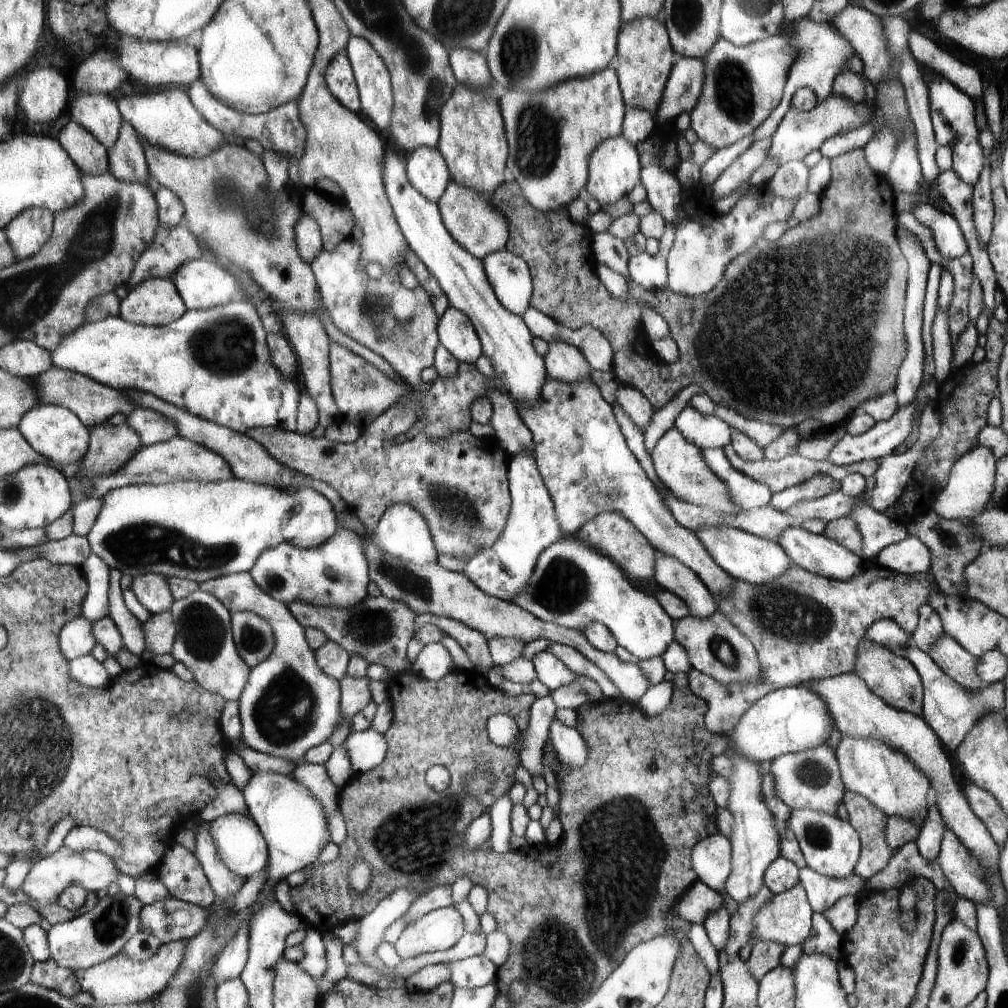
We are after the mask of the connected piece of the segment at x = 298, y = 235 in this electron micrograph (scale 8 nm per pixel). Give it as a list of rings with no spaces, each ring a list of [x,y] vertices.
[[[302,213],[294,226],[294,236],[300,258],[311,266],[323,249],[318,223],[308,213]]]

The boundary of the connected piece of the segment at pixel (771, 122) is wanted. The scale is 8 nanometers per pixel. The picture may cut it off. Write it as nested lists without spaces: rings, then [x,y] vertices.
[[[810,18],[800,19],[792,24],[794,24],[794,30],[787,35],[785,34],[785,37],[789,38],[791,45],[797,50],[797,57],[789,72],[785,94],[773,114],[753,132],[754,140],[773,136],[783,119],[782,116],[791,107],[794,93],[798,89],[810,87],[815,92],[818,103],[823,103],[827,98],[830,98],[834,94],[833,86],[837,74],[842,72],[846,59],[854,53],[851,44],[830,24],[816,23]]]

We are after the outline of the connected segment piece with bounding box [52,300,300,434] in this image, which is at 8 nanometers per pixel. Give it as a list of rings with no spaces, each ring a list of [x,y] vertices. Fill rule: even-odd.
[[[234,301],[229,305],[222,305],[211,309],[189,309],[177,323],[163,327],[149,327],[127,321],[121,314],[107,317],[97,322],[87,322],[83,328],[76,333],[69,334],[66,340],[62,341],[60,349],[52,352],[54,364],[64,370],[73,370],[90,375],[92,378],[100,381],[102,384],[117,388],[118,390],[138,390],[145,393],[158,395],[160,398],[167,400],[179,406],[182,410],[190,411],[209,421],[217,422],[225,427],[247,434],[250,428],[275,428],[297,432],[297,410],[300,404],[300,380],[286,379],[281,371],[274,366],[272,362],[271,350],[268,345],[268,334],[265,332],[262,321],[254,304],[244,301]]]

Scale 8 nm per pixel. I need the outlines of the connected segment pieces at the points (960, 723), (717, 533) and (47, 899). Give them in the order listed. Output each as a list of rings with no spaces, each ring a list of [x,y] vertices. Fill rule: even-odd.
[[[913,642],[905,648],[901,656],[909,659],[916,667],[921,681],[924,683],[924,718],[925,722],[933,728],[938,740],[942,740],[950,751],[955,751],[958,745],[969,733],[973,724],[979,718],[990,711],[1003,712],[1005,705],[1005,682],[1000,681],[991,685],[985,685],[979,691],[971,691],[960,686],[958,682],[951,679],[938,665],[932,657],[920,650]]]
[[[720,525],[697,531],[698,538],[704,543],[706,550],[713,555],[714,560],[729,574],[734,580],[740,579],[755,585],[765,585],[770,581],[776,581],[784,573],[789,573],[795,562],[790,555],[778,544],[768,539],[763,539],[758,535],[749,532]]]
[[[63,846],[58,852],[40,859],[33,867],[26,879],[23,889],[41,905],[51,905],[59,900],[60,895],[72,885],[80,885],[90,892],[100,890],[113,891],[118,887],[119,879],[123,875],[117,862],[109,855],[98,850],[76,852],[68,846]]]

